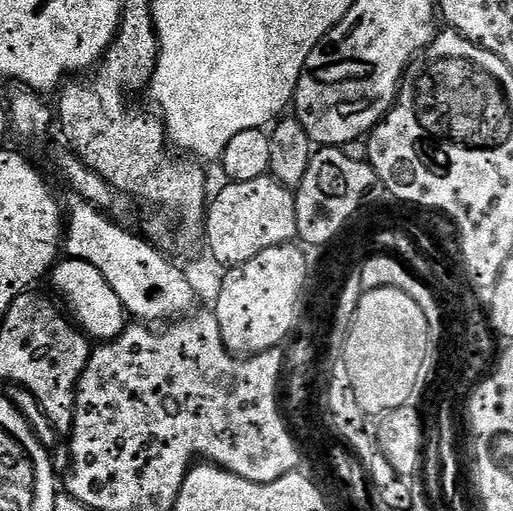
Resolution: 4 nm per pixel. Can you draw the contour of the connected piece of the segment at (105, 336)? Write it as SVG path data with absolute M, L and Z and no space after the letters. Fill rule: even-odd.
M71 258L61 259L50 273L51 280L53 286L56 287L57 294L64 299L63 307L67 309L71 319L85 336L96 342L107 342L117 340L124 333L126 313L122 302L118 294L110 290L110 282L106 282L106 278L102 278L102 274L94 270L90 262Z

